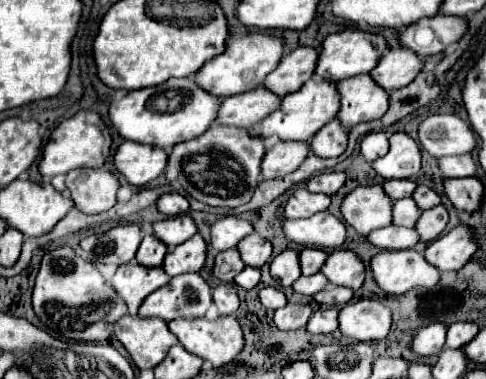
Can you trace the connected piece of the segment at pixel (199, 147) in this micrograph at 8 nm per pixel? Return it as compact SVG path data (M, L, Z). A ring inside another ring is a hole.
M214 125L204 135L174 145L168 155L166 181L176 191L184 191L196 201L212 207L238 207L250 201L260 175L264 139L250 137L244 129Z

